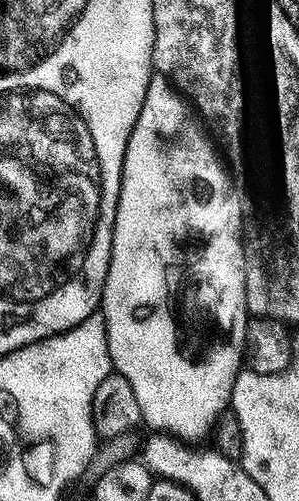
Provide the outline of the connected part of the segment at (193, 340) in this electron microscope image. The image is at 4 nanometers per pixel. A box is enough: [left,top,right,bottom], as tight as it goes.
[101,72,249,443]

